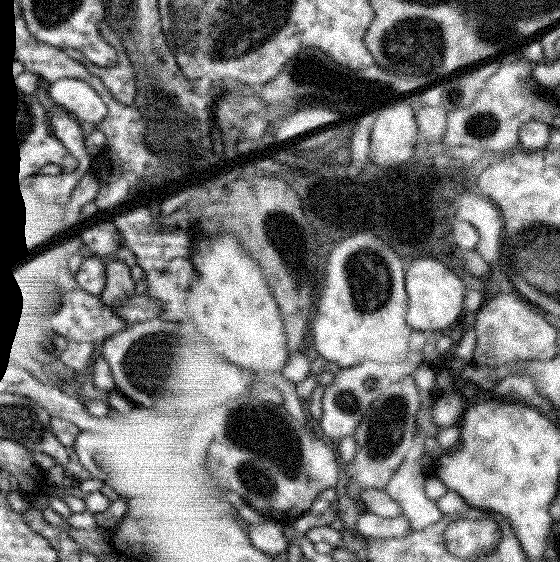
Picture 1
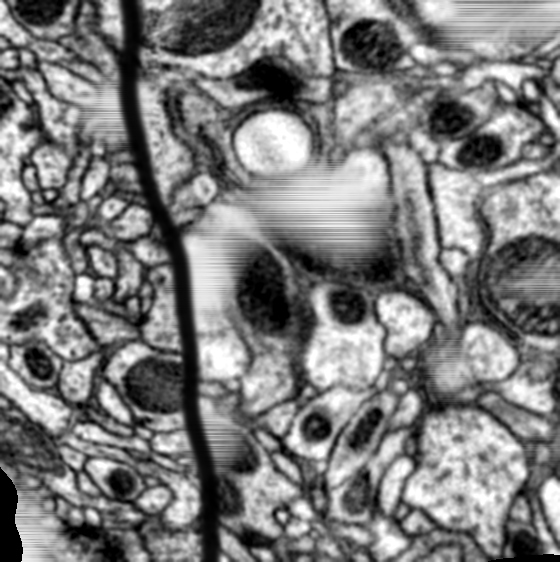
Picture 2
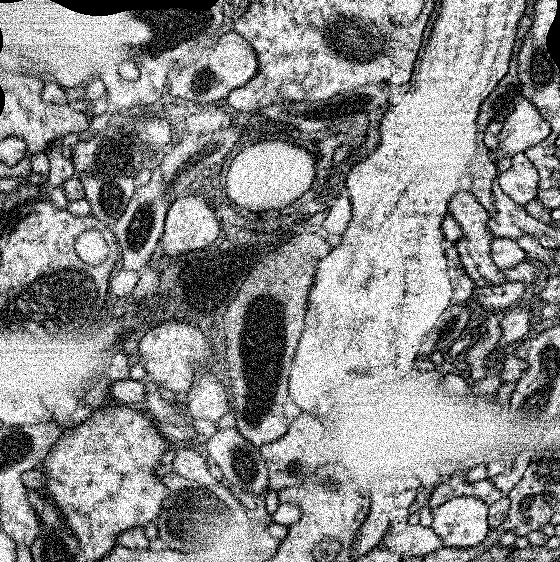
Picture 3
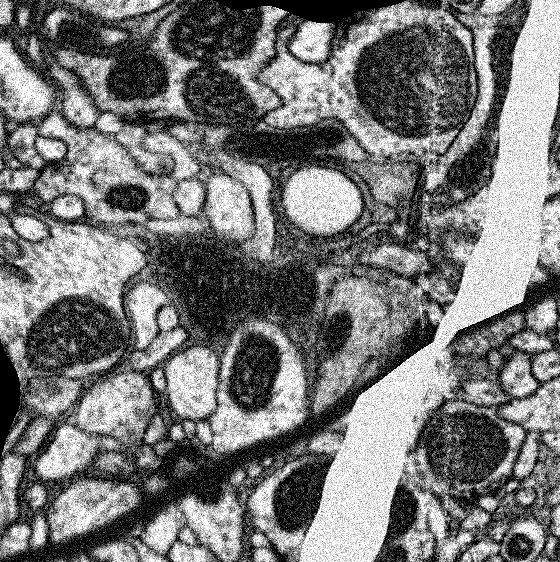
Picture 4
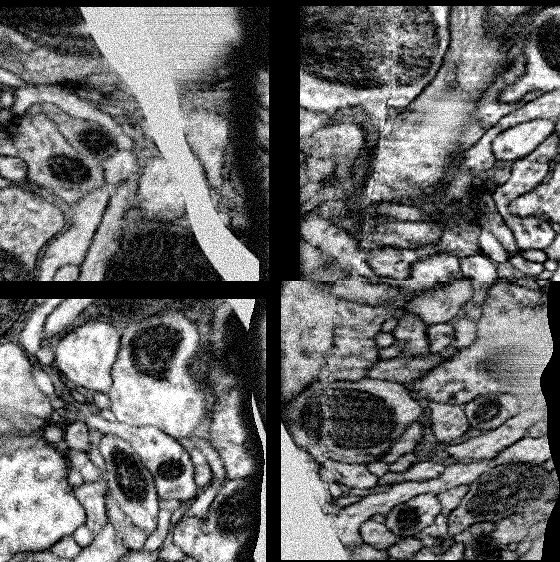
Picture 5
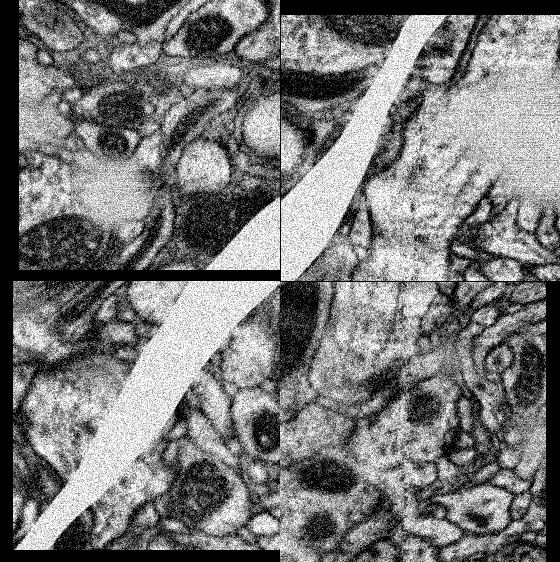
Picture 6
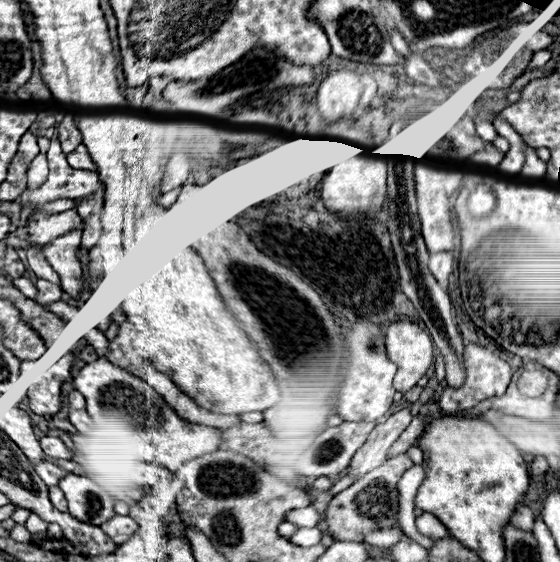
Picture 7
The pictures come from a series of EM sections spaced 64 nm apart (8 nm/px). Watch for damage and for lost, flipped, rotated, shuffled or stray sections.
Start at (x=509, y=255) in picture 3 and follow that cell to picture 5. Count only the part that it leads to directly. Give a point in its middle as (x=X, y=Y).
(x=434, y=278)

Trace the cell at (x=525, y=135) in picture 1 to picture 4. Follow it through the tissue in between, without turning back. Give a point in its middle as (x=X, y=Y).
(x=67, y=208)

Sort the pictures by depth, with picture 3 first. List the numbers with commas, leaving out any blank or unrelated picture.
3, 6, 7, 2, 5, 1, 4

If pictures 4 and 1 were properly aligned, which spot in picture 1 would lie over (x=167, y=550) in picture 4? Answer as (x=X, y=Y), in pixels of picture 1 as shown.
(x=413, y=522)

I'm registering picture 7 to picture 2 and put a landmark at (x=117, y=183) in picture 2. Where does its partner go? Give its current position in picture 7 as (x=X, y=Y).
(x=55, y=186)

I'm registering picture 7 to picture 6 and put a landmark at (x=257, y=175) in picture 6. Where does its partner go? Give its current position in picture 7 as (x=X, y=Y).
(x=284, y=201)

